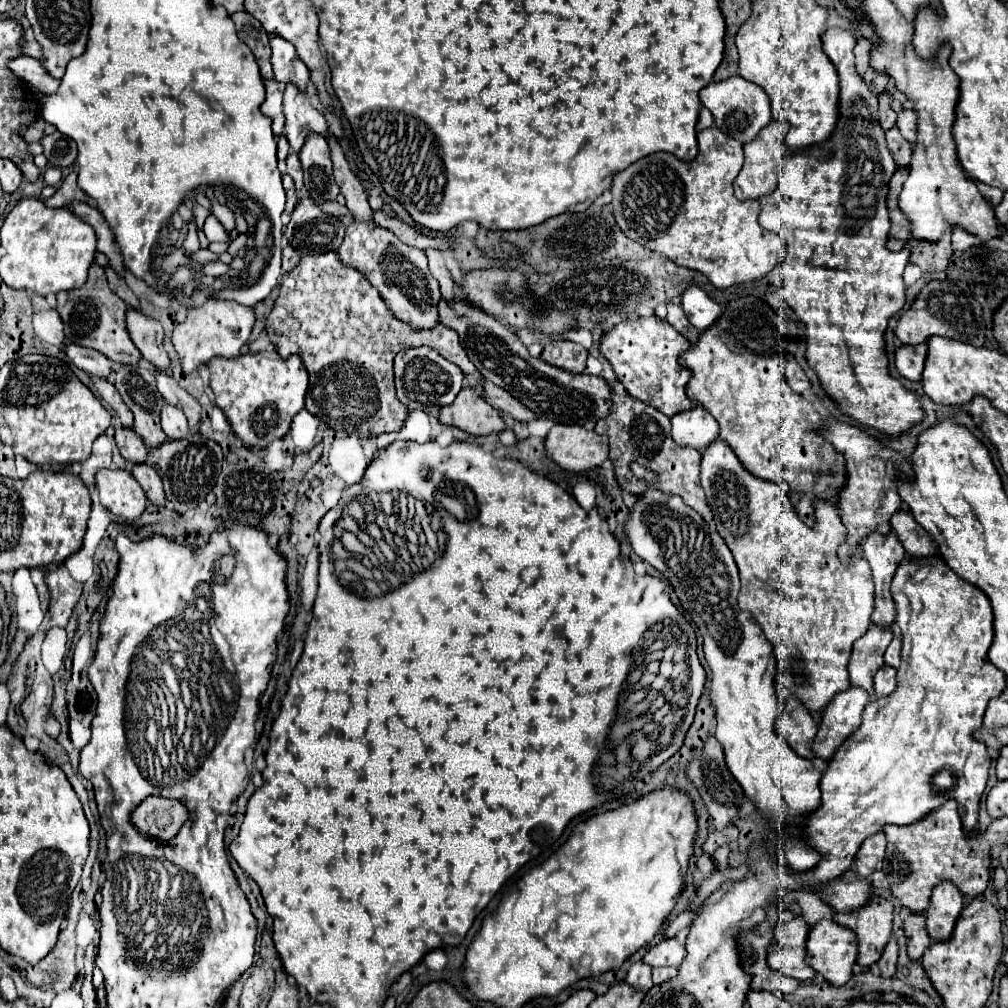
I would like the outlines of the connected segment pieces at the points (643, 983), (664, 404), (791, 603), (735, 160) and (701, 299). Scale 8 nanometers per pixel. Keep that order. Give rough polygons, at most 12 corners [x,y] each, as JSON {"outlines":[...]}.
{"outlines":[[[633,963],[627,981],[635,989],[651,989],[651,965]],[[657,315],[605,331],[599,351],[635,399],[667,417],[697,405]],[[715,439],[701,485],[741,573],[739,607],[811,711],[851,687],[875,593],[783,483]],[[699,131],[613,177],[635,243],[715,287],[767,275],[785,241],[737,201],[743,143]],[[699,285],[683,291],[681,307],[699,331],[713,325],[721,307]]]}

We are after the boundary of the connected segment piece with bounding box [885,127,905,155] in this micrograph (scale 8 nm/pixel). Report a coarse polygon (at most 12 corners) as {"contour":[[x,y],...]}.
{"contour":[[897,127],[885,133],[887,145],[897,155],[901,143],[905,139],[897,131]]}

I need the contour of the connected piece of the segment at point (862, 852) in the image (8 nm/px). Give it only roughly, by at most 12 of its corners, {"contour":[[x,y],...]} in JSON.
{"contour":[[871,835],[857,851],[857,873],[871,877],[885,857],[885,835]]}

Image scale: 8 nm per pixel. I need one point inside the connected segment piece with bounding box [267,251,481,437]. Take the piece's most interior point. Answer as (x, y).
(331, 316)

